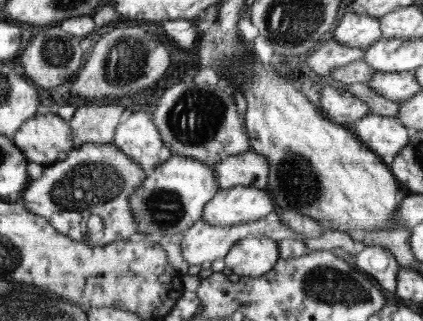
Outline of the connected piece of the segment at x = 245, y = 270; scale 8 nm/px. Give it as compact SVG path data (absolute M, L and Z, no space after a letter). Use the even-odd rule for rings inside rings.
M245 238L235 242L224 262L241 278L257 278L269 273L280 258L277 240Z

